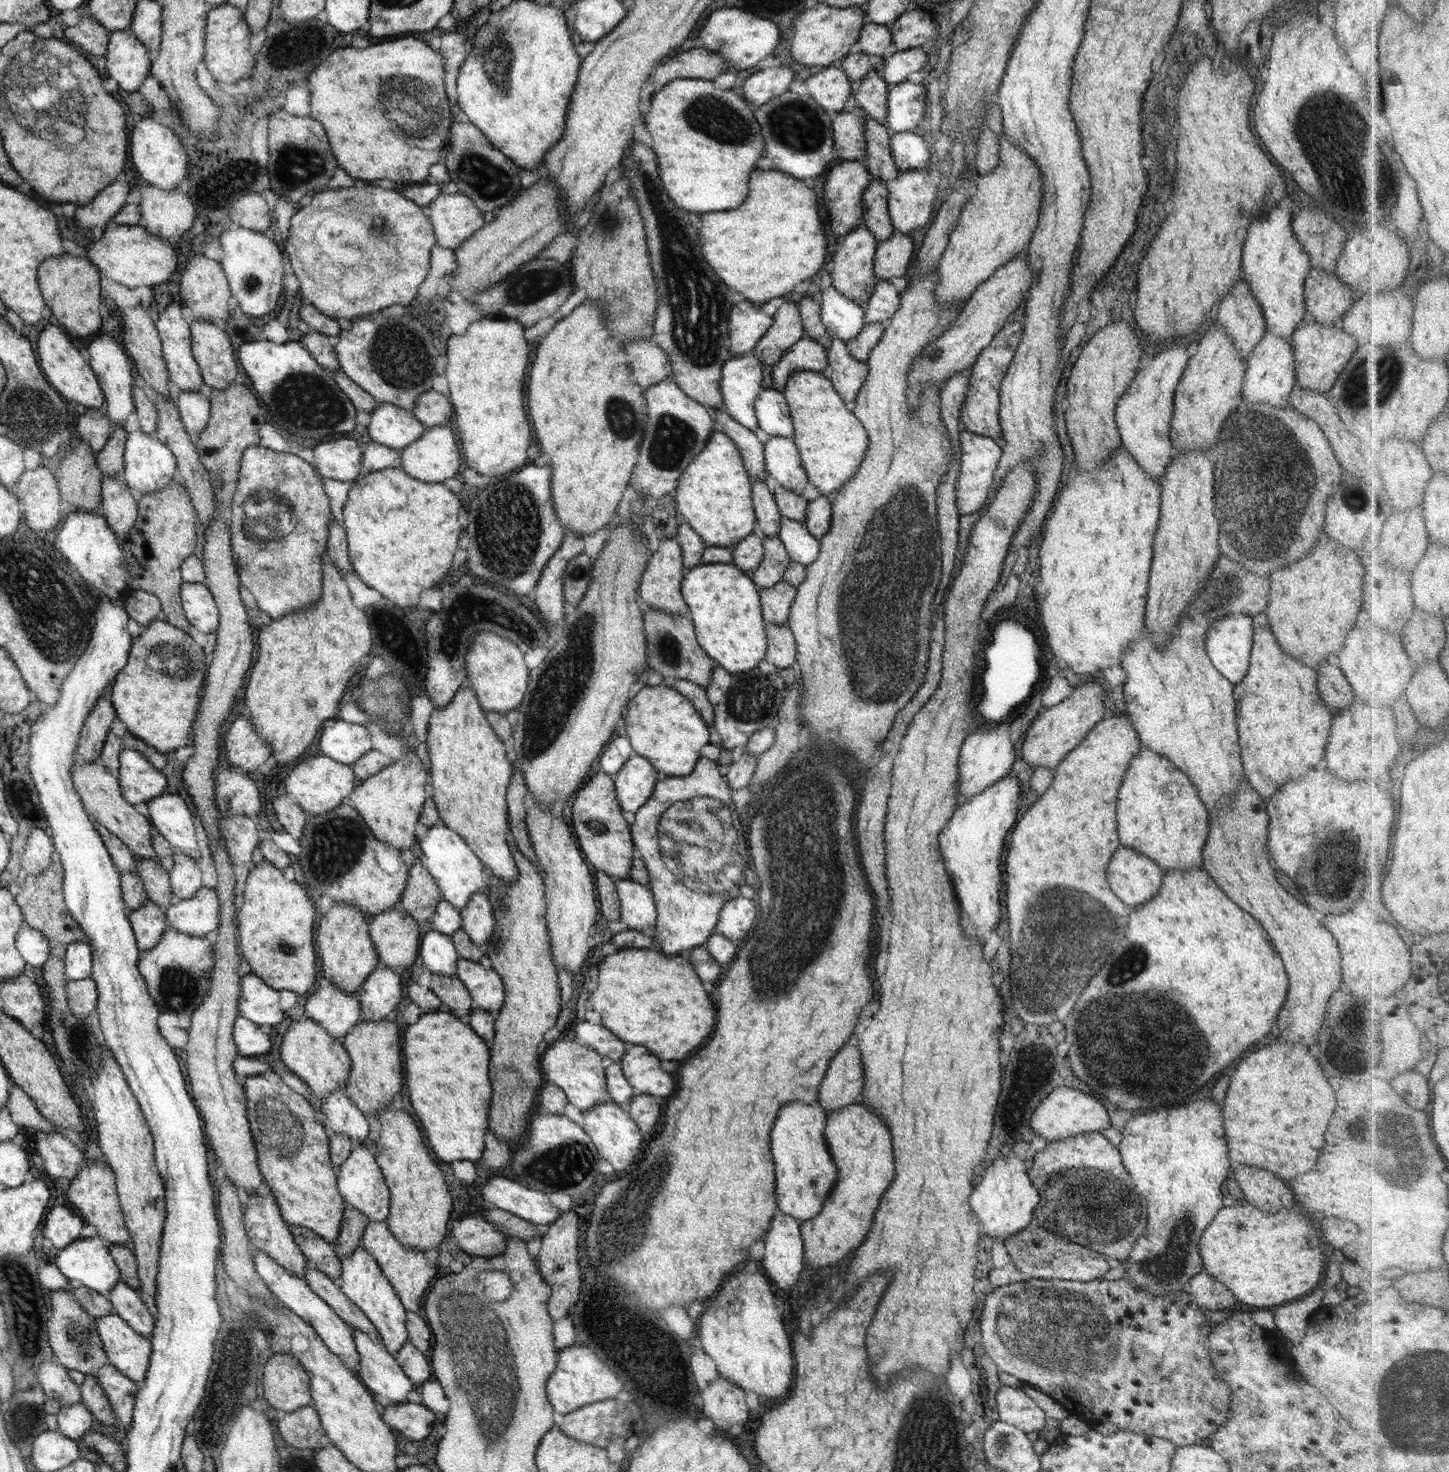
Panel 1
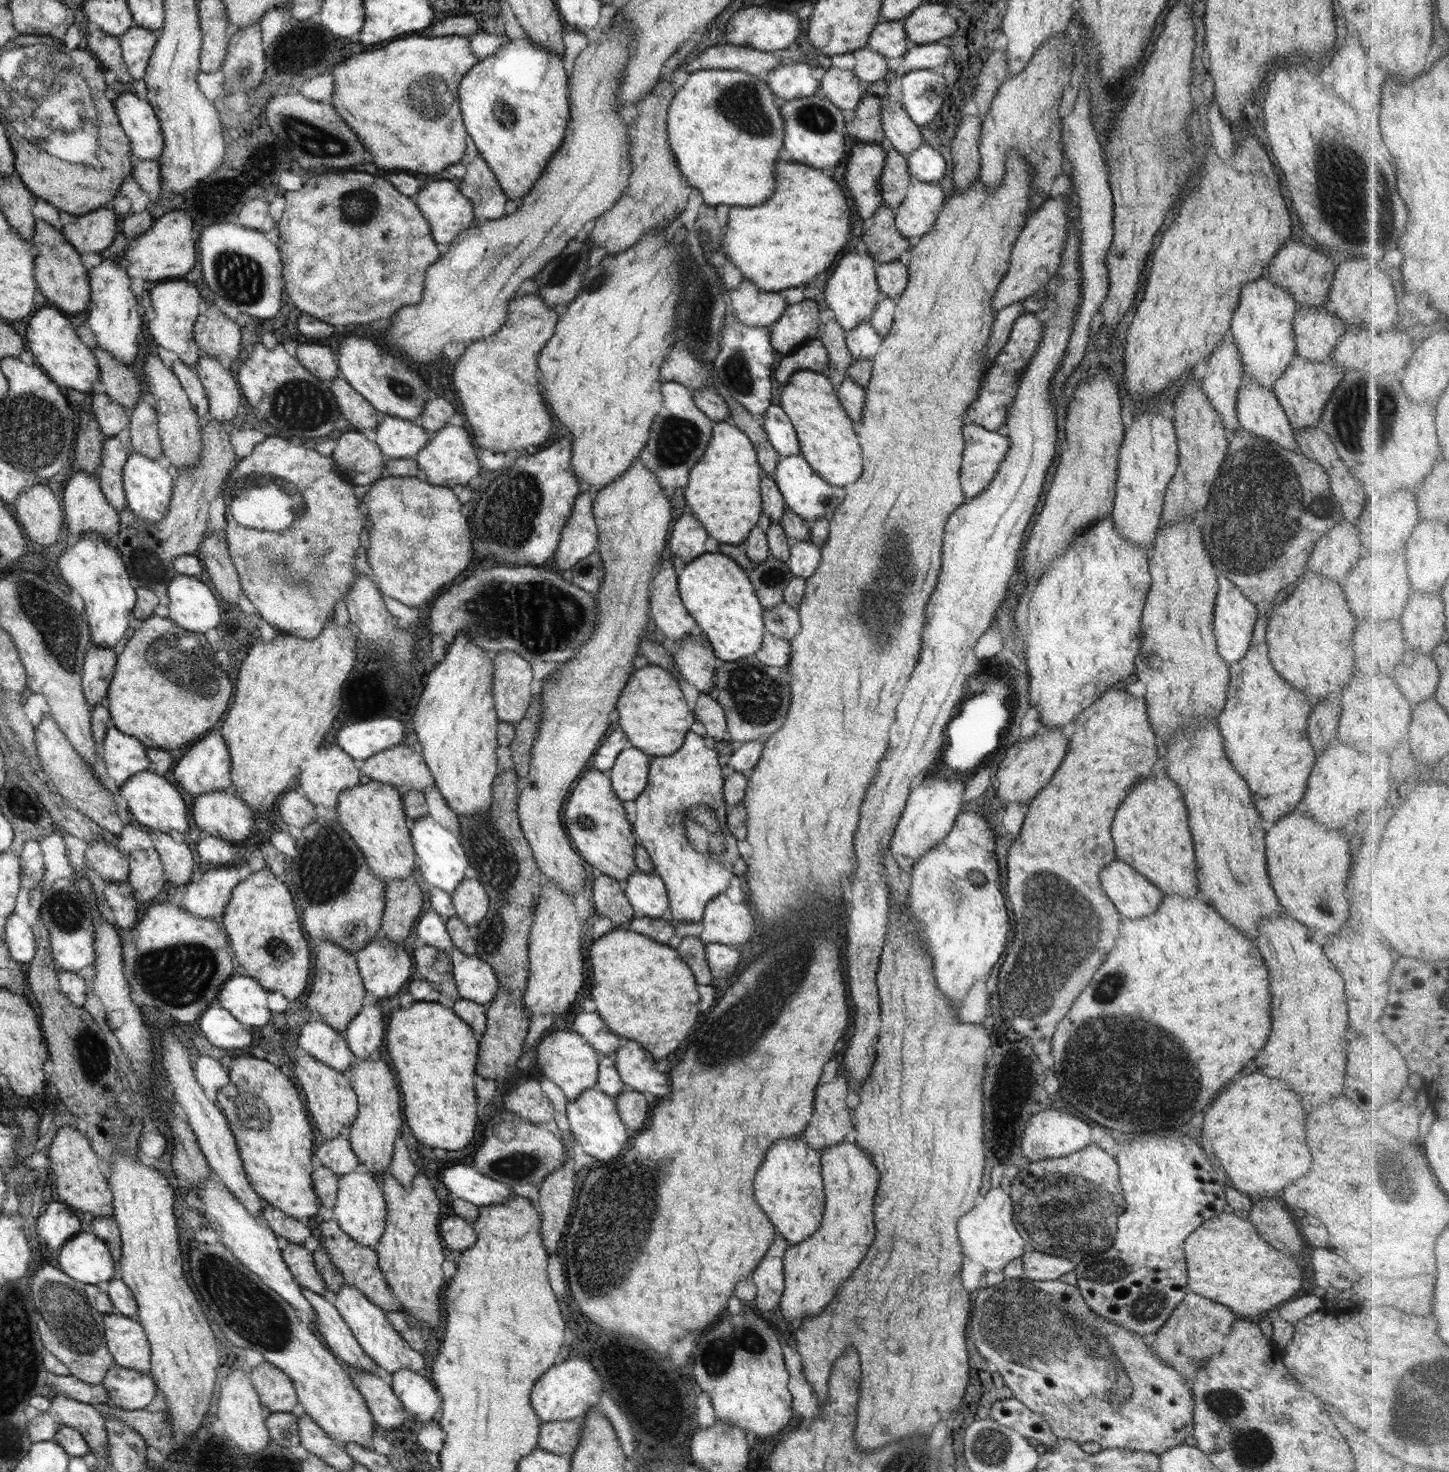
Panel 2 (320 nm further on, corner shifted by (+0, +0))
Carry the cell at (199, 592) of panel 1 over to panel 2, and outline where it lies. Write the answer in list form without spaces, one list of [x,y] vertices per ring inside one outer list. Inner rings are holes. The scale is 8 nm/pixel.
[[[178,572],[168,585],[167,594],[170,598],[168,618],[186,630],[204,634],[220,624],[218,598],[196,577]]]

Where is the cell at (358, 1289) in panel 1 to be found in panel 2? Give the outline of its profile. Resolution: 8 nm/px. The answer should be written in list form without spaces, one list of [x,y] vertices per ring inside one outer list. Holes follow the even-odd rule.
[[[343,1284],[342,1288],[334,1294],[334,1305],[343,1315],[346,1324],[351,1328],[352,1334],[358,1339],[360,1346],[363,1347],[375,1363],[390,1375],[398,1373],[399,1370],[412,1370],[423,1372],[427,1370],[426,1360],[420,1351],[412,1347],[391,1325],[387,1318],[386,1310],[376,1306],[375,1303],[358,1290],[355,1286]]]

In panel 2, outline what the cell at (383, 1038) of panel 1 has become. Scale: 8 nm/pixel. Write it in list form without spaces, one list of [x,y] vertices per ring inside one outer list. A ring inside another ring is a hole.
[[[368,1059],[358,1060],[343,1074],[351,1081],[359,1104],[358,1117],[349,1129],[350,1147],[358,1156],[360,1169],[374,1176],[376,1172],[386,1171],[388,1164],[392,1162],[390,1156],[394,1155],[394,1142],[402,1136],[400,1126],[404,1120],[402,1120],[398,1084],[390,1066],[384,1060],[376,1060],[376,1062]]]

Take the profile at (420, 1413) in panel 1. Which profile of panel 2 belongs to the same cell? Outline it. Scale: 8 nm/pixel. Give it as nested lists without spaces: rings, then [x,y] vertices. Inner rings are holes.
[[[348,1365],[352,1378],[359,1387],[359,1393],[364,1395],[371,1414],[375,1416],[376,1424],[383,1430],[401,1428],[411,1414],[405,1409],[402,1401],[394,1394],[391,1383],[379,1375]]]

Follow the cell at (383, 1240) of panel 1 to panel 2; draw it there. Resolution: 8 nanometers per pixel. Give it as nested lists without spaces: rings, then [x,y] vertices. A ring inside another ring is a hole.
[[[335,1218],[317,1224],[316,1231],[319,1234],[321,1246],[326,1249],[332,1265],[342,1274],[343,1284],[349,1284],[358,1290],[362,1290],[363,1294],[366,1294],[376,1306],[382,1307],[386,1312],[401,1312],[403,1308],[401,1308],[398,1299],[395,1298],[394,1290],[391,1290],[386,1277],[384,1277],[384,1272],[380,1268],[378,1253],[374,1248],[362,1246],[355,1239],[352,1239],[351,1235],[339,1226],[339,1222]]]

